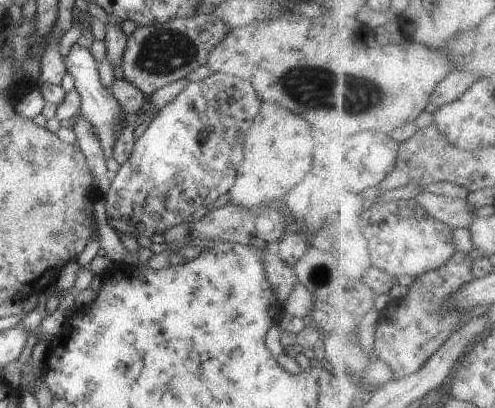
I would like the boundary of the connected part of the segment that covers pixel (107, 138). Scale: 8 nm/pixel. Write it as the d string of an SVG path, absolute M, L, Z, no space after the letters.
M82 42L72 45L69 53L63 56L67 73L75 79L74 87L81 96L79 116L85 116L98 132L98 138L107 159L112 157L115 141L120 135L120 122L122 121L122 107L112 91L106 89L99 80L98 61L92 56L89 47Z

